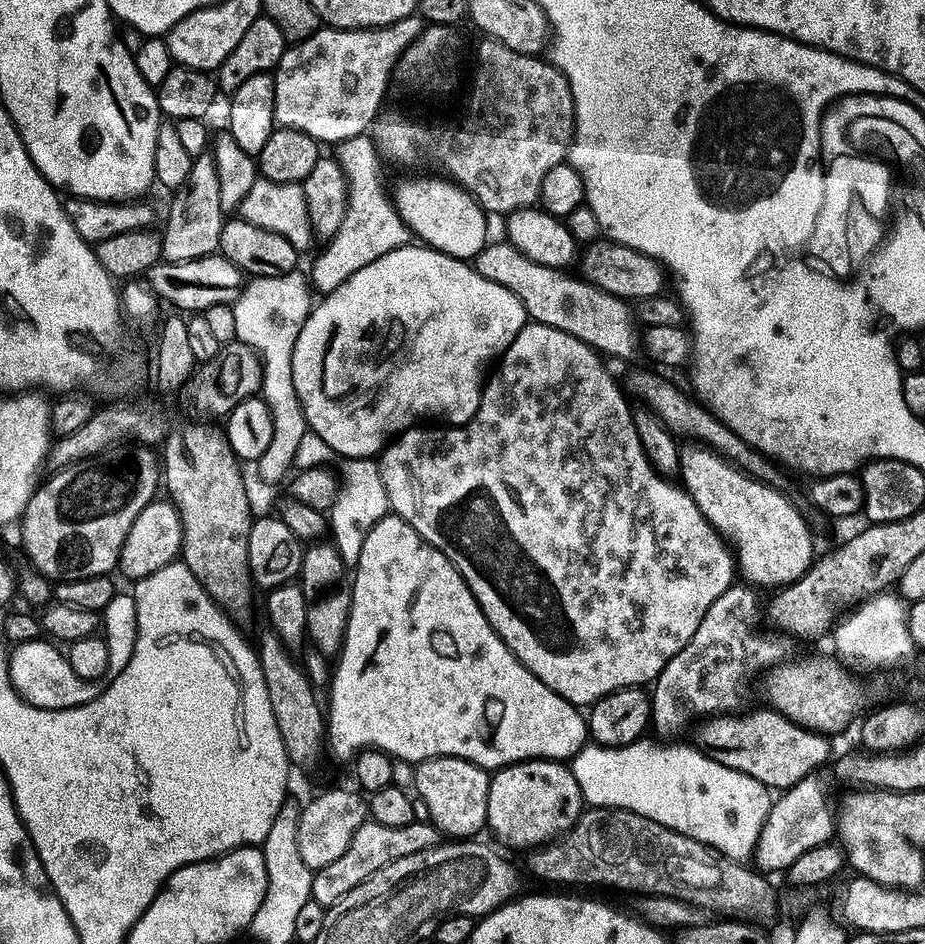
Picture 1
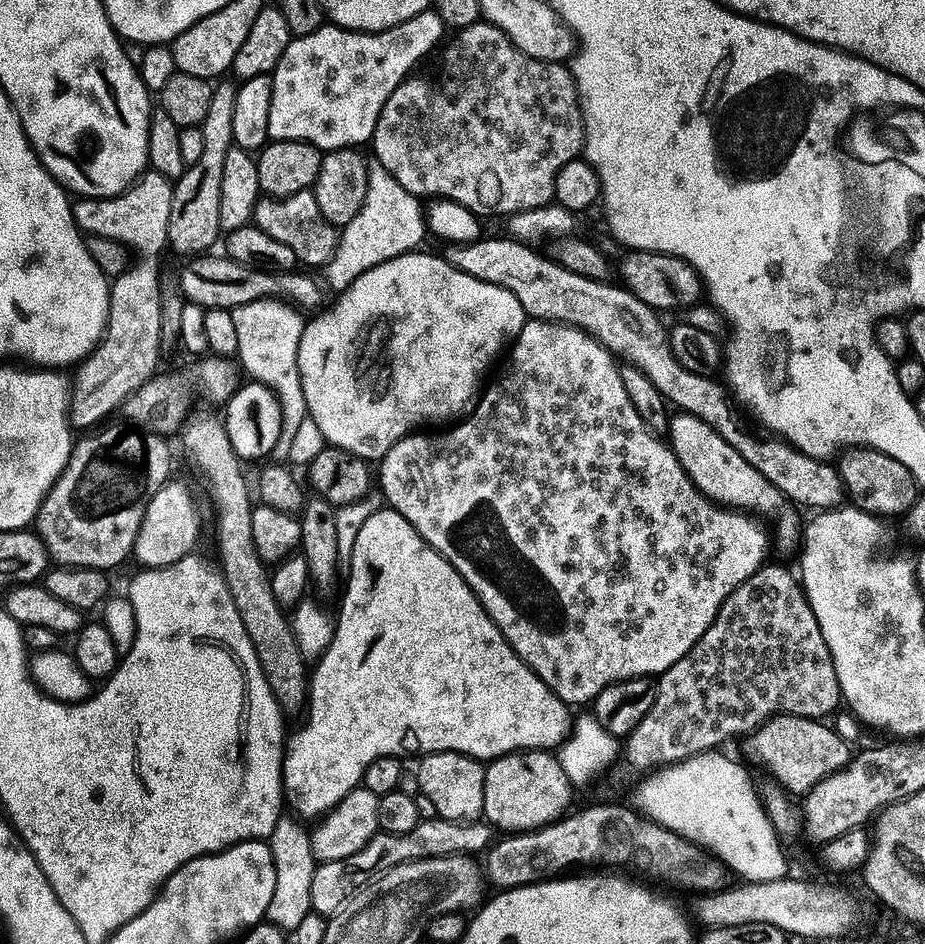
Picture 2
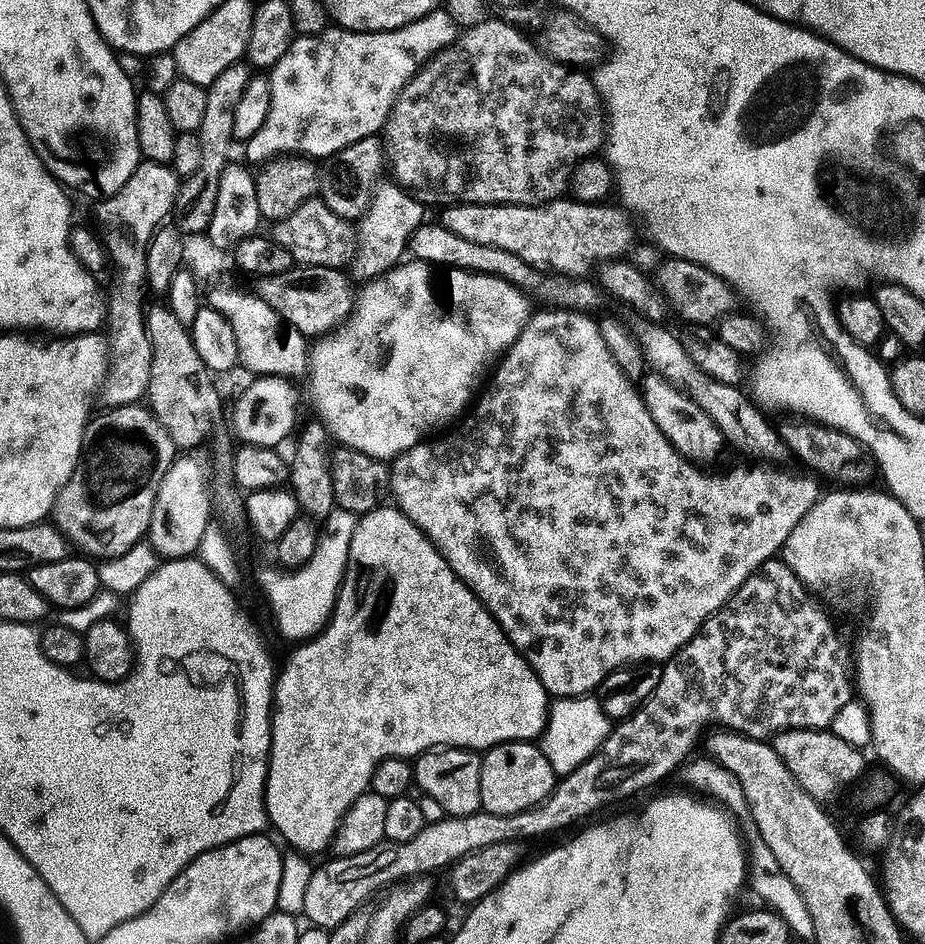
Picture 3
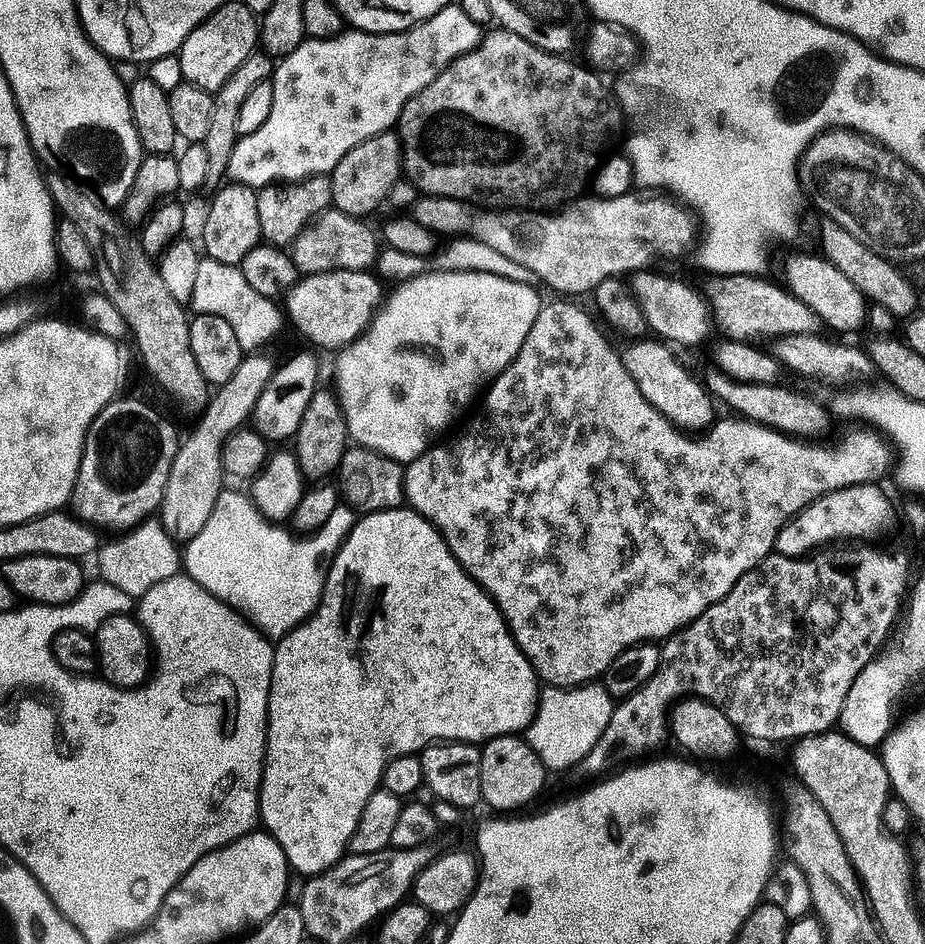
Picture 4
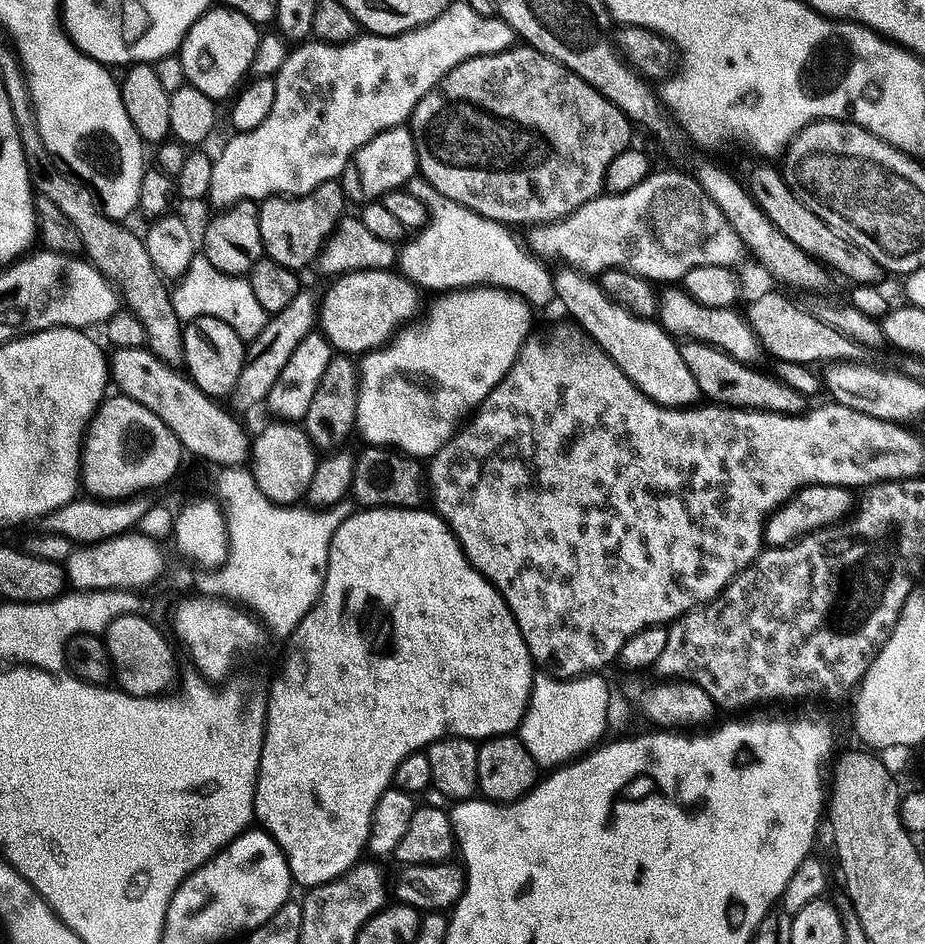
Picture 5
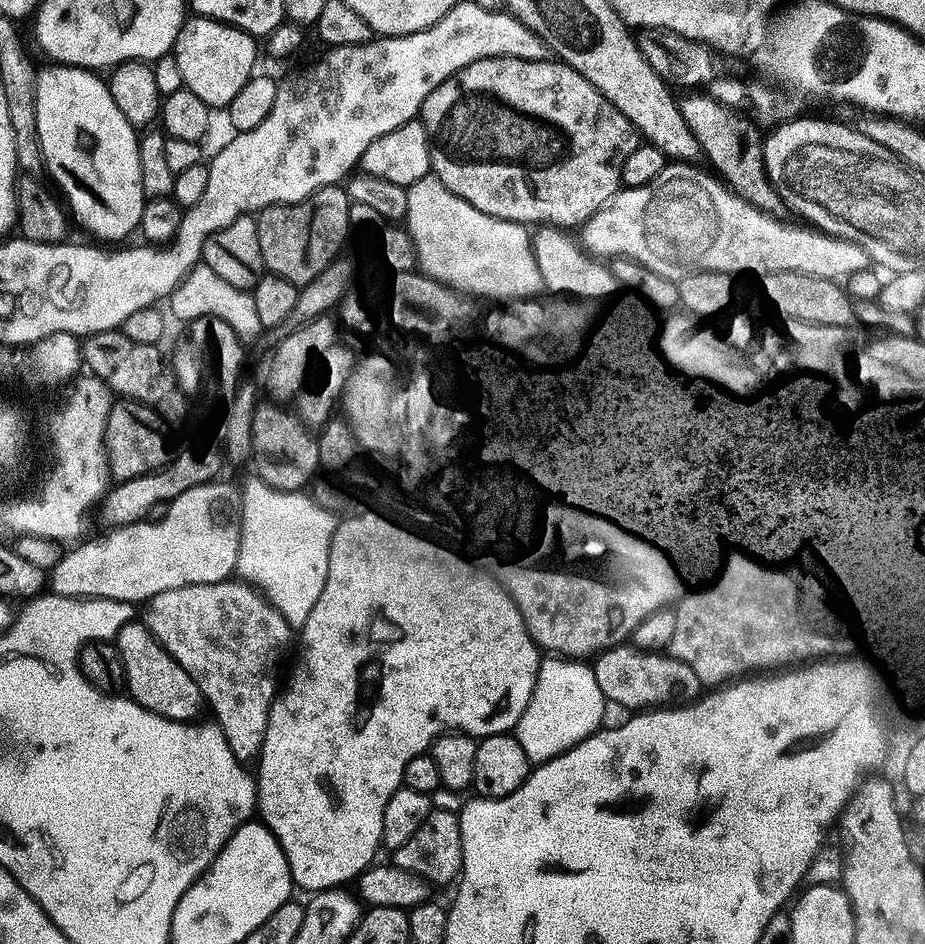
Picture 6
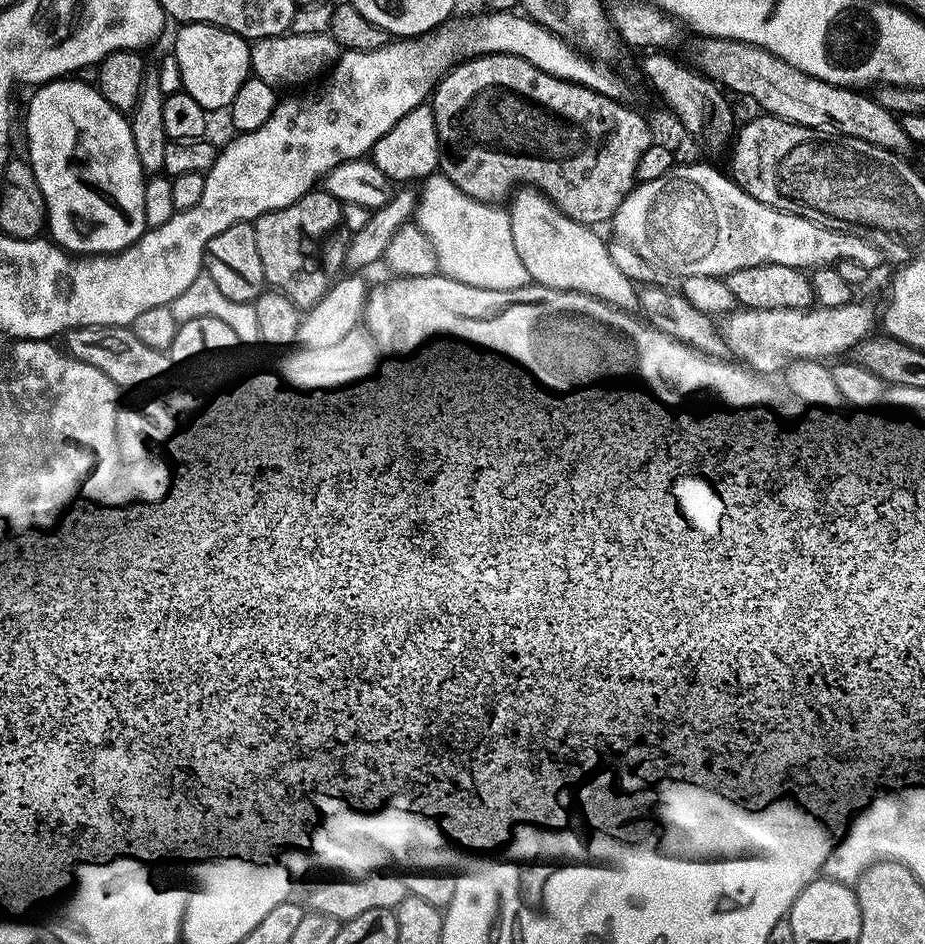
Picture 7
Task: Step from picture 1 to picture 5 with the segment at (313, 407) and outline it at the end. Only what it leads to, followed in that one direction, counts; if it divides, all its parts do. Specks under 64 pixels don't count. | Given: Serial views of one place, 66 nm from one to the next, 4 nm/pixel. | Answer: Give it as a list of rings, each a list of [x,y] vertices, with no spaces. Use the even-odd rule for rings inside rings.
[[[475,287],[472,289],[461,289],[459,291],[447,291],[437,295],[437,299],[432,305],[427,305],[426,311],[414,323],[406,328],[400,329],[396,337],[393,338],[385,348],[380,348],[377,352],[370,352],[359,361],[359,392],[357,394],[357,420],[356,428],[358,436],[365,441],[365,445],[374,448],[393,449],[403,454],[405,457],[413,457],[420,462],[431,461],[432,457],[446,446],[448,441],[456,435],[462,422],[467,421],[475,413],[481,404],[486,402],[486,398],[492,393],[500,383],[510,374],[514,362],[518,358],[520,351],[524,349],[524,343],[531,337],[532,314],[534,314],[531,304],[512,292],[494,287]]]

